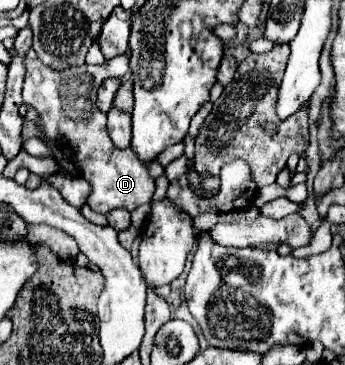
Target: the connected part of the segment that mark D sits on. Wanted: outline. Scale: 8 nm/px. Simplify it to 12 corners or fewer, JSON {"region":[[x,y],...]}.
{"region":[[128,56],[62,72],[26,60],[22,140],[62,142],[100,214],[152,202],[154,180],[112,144],[96,92]]}

